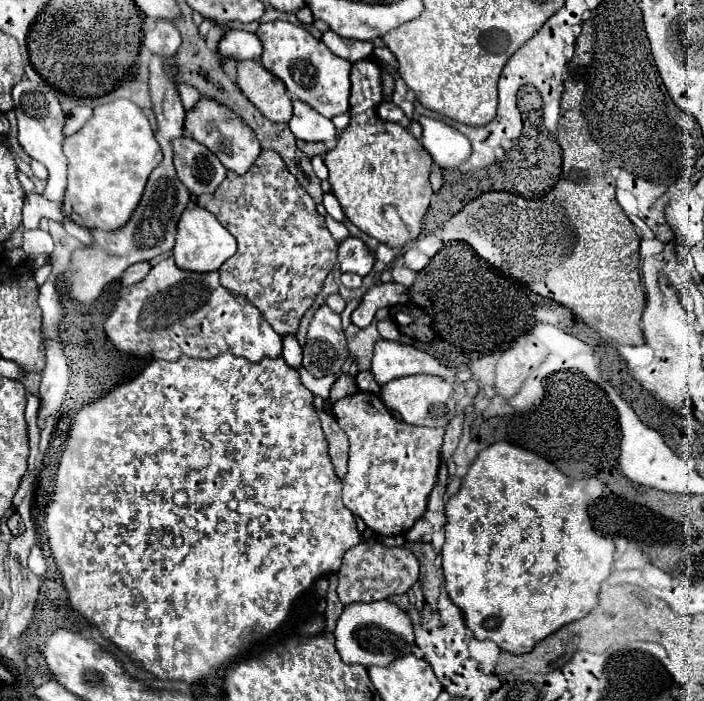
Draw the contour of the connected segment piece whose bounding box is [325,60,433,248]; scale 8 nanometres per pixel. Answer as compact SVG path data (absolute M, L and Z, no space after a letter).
M355 62L351 86L351 122L339 136L337 146L325 156L329 184L351 224L389 248L401 248L421 234L421 220L433 194L429 184L433 160L425 156L421 142L403 126L377 120L373 112L373 108L381 104L381 74L377 62Z

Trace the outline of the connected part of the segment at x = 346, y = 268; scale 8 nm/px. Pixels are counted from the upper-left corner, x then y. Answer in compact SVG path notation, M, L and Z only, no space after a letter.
M347 236L339 244L339 268L341 272L351 272L367 276L375 266L375 256L369 252L365 242L355 236Z

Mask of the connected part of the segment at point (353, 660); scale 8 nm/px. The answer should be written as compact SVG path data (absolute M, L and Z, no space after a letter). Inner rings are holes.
M379 600L369 604L367 602L347 604L337 620L337 628L333 634L341 660L345 660L345 664L361 664L365 668L389 666L397 658L411 654L415 646L415 634L409 614L389 600ZM399 646L401 646L401 656L399 656Z

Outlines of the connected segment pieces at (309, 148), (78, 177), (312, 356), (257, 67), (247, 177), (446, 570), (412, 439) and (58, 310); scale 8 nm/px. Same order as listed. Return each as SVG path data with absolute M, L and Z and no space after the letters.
M297 140L297 148L303 150L309 158L313 158L315 154L325 154L325 144L323 144L323 142L305 142L305 140Z
M131 100L95 106L89 122L65 138L63 152L69 160L63 212L75 224L99 230L117 230L129 220L141 200L149 172L163 158L149 120Z
M327 304L319 306L303 344L303 368L315 378L337 374L349 358L341 318Z
M237 64L235 84L243 92L243 96L271 122L279 124L291 120L293 110L285 86L281 84L281 80L275 80L273 74L263 68L263 64Z
M261 150L251 172L239 176L229 170L217 192L199 196L197 204L213 212L237 240L237 252L219 268L221 284L235 294L247 296L277 334L295 334L301 316L307 308L311 308L327 274L337 264L337 242L327 230L325 218L317 212L313 198L305 192L305 188L301 188L301 184L297 184L297 178L285 168L285 162L277 152Z
M495 442L491 446L487 446L485 450L479 452L477 460L469 466L465 478L461 480L461 488L455 496L451 496L447 500L447 524L445 524L445 546L443 546L443 574L445 574L445 590L449 594L449 598L461 608L467 628L473 632L473 636L477 640L491 640L495 642L501 650L507 650L511 654L527 654L533 650L533 646L537 642L541 642L543 638L547 638L549 634L553 634L555 630L559 630L561 626L581 620L583 616L587 616L595 606L597 606L597 592L601 582L611 574L611 566L613 566L613 554L615 554L615 544L613 540L607 540L603 536L599 536L589 520L587 508L591 501L602 496L603 492L594 492L594 484L592 485L588 479L575 480L565 476L555 464L547 462L545 458L541 458L539 454L525 450L521 446L509 444L509 442Z
M355 392L337 400L333 416L349 438L349 470L343 480L343 504L383 536L397 536L425 514L427 496L435 484L441 464L441 444L445 428L413 428L395 420L371 392Z
M47 280L39 286L39 306L43 310L43 332L47 338L57 338L57 324L63 316L63 306L55 290L55 282Z

